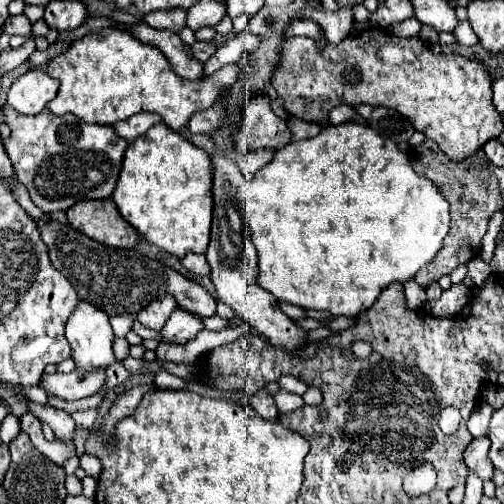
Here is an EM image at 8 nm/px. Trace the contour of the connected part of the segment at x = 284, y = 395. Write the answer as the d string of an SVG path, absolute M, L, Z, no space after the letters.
M279 391L275 395L275 403L277 403L279 413L289 413L289 411L301 409L305 405L299 395L293 395L293 393L287 393L287 391Z

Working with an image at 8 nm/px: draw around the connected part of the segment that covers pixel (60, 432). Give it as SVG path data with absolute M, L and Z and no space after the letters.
M29 401L27 407L29 407L29 411L31 411L35 417L39 417L39 419L43 419L43 421L47 421L47 423L51 425L55 437L65 439L65 441L67 441L67 439L73 439L75 423L73 423L73 419L71 419L69 413L57 411L57 409L53 409L53 407L39 405L39 403L33 403L33 401Z

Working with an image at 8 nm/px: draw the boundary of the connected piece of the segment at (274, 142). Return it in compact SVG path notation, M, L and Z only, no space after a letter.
M259 93L245 103L235 135L235 145L239 153L251 153L257 149L277 151L291 143L291 137L293 133L287 121L273 113L267 93Z

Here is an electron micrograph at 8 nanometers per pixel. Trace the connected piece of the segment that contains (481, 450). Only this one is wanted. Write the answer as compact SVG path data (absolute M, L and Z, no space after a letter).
M479 437L473 439L471 445L465 449L465 465L473 469L483 481L489 481L493 477L493 463L489 461L489 439Z

